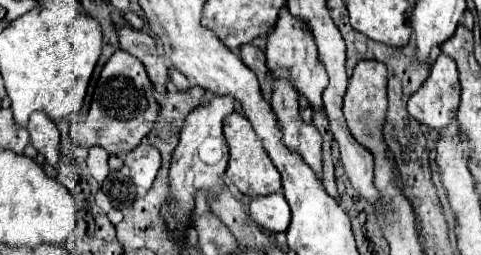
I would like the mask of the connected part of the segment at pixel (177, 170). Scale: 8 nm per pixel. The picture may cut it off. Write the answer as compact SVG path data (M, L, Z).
M216 95L208 101L208 107L198 105L196 109L192 109L192 113L184 121L184 127L180 133L180 143L172 155L172 165L170 165L172 203L166 203L162 209L166 223L176 233L178 233L180 223L190 221L196 191L208 189L208 191L218 193L224 187L224 181L220 175L226 171L228 145L224 143L224 135L222 135L222 119L228 117L230 113L234 113L234 97Z

